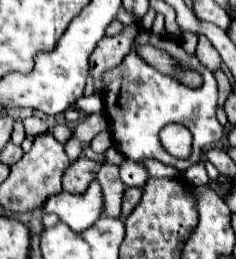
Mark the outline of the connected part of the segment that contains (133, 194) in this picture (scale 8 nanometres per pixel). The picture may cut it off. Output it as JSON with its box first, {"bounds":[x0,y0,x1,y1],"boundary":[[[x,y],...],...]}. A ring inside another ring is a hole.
{"bounds":[121,188,141,216],"boundary":[[[127,188],[125,196],[123,196],[123,214],[121,216],[129,216],[129,212],[133,212],[133,208],[139,204],[141,200],[141,188]]]}

